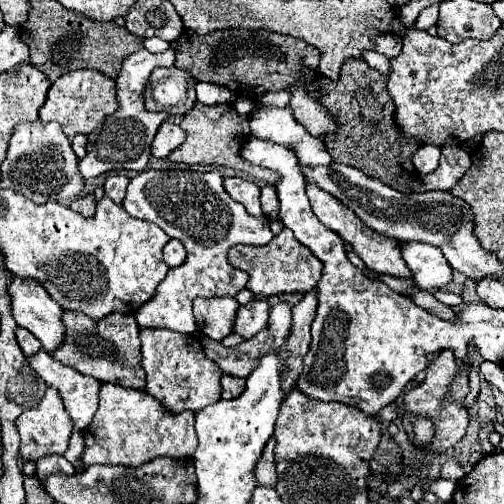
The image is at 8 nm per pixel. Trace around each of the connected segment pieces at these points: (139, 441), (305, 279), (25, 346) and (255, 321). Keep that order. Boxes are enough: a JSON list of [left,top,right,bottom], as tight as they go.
[[75,383,197,473],[229,229,321,295],[15,327,41,357],[235,299,271,339]]

